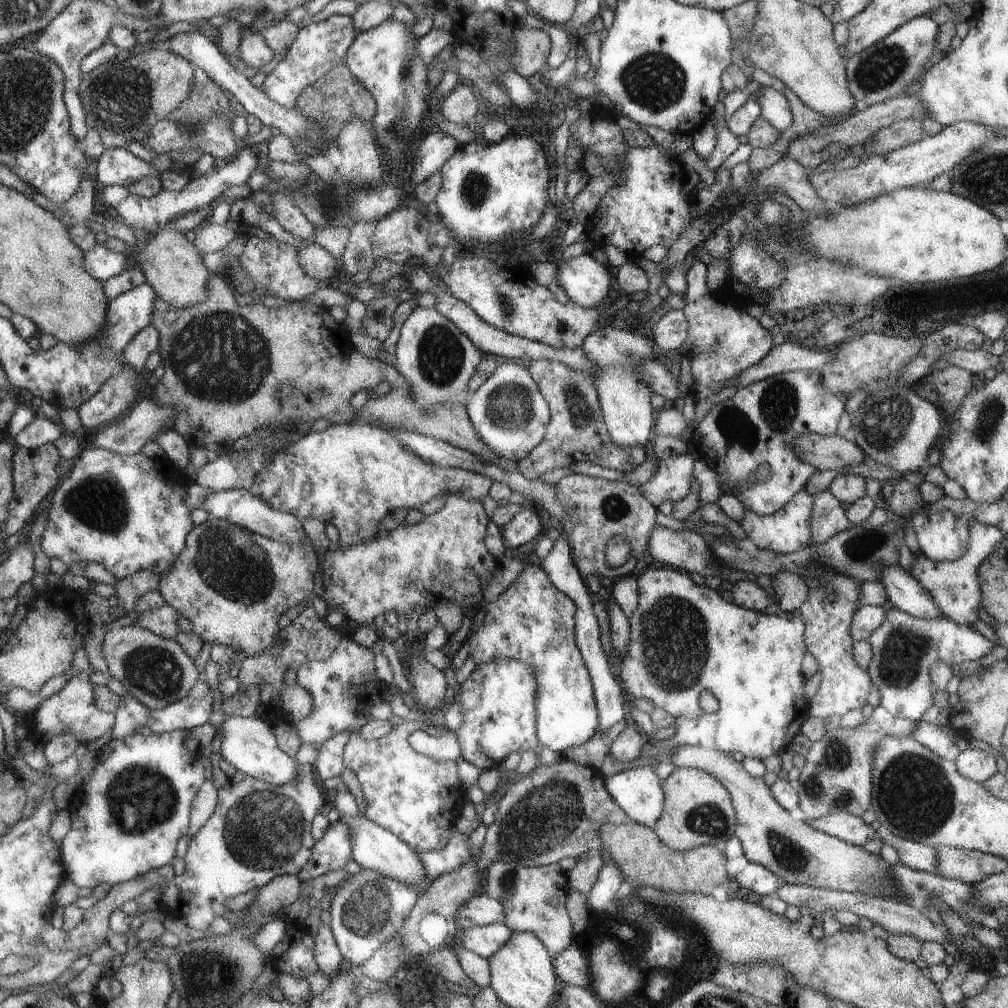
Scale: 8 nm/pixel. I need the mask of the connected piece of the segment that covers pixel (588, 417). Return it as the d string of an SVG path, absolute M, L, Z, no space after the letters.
M545 359L530 360L527 370L533 376L550 412L542 441L517 462L518 471L527 480L537 478L545 470L568 467L582 460L620 473L633 470L645 460L642 446L617 446L609 440L600 413L595 385L588 370L577 370Z

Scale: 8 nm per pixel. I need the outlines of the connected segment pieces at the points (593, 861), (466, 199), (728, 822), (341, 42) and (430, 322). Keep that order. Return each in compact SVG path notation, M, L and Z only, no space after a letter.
M591 852L576 860L575 866L565 872L567 890L586 894L595 884L598 872L604 863L597 852Z
M507 135L499 142L471 141L442 166L444 183L436 198L439 217L453 238L493 244L535 226L548 204L549 170L542 147L529 137Z
M678 767L661 781L664 794L663 810L657 822L652 826L655 836L672 851L689 850L695 846L715 845L722 850L729 838L734 836L734 808L729 793L721 783L710 774L699 769Z
M331 15L325 20L303 27L295 42L288 48L285 58L266 76L262 89L265 94L284 107L295 107L303 92L330 70L339 66L358 38L354 19L348 15Z
M421 305L403 325L395 355L396 367L410 382L416 403L422 409L433 405L466 404L470 400L471 377L483 358L483 352L471 342L470 336L456 322L435 307Z

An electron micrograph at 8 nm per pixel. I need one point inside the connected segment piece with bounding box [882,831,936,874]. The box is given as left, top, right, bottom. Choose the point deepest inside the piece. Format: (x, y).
(915, 855)

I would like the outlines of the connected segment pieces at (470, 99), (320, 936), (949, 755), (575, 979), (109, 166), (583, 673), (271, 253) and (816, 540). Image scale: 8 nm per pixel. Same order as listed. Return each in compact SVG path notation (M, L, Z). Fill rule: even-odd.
M461 82L442 102L442 115L448 121L466 126L467 121L477 112L475 96L473 86L467 82Z
M320 924L314 941L314 955L320 972L331 979L338 974L337 968L343 955L335 940L331 925Z
M917 720L912 730L912 737L915 742L944 759L954 760L960 753L955 743L951 741L950 737L941 732L936 722L928 723Z
M575 944L567 946L552 958L553 970L556 978L568 985L580 987L589 986L591 973L589 962L584 950Z
M112 147L98 158L96 178L106 187L129 186L153 170L149 162L134 156L124 147Z
M527 564L493 602L486 604L481 627L470 636L469 653L477 665L499 659L517 659L528 662L533 667L537 683L534 719L538 744L559 754L567 748L587 742L596 732L598 725L590 678L582 656L575 646L574 612L575 603L551 584L545 571L536 564Z
M249 236L245 251L241 253L239 262L242 264L242 271L253 282L256 282L258 288L251 293L245 293L248 296L256 296L260 294L260 288L269 290L271 295L282 298L285 302L291 303L302 301L309 295L319 290L319 281L308 275L301 266L298 254L299 250L291 244L279 241L277 239L265 240L265 238L257 238L257 236Z
M827 489L812 495L809 545L821 545L849 526L850 522L845 518L840 502Z

